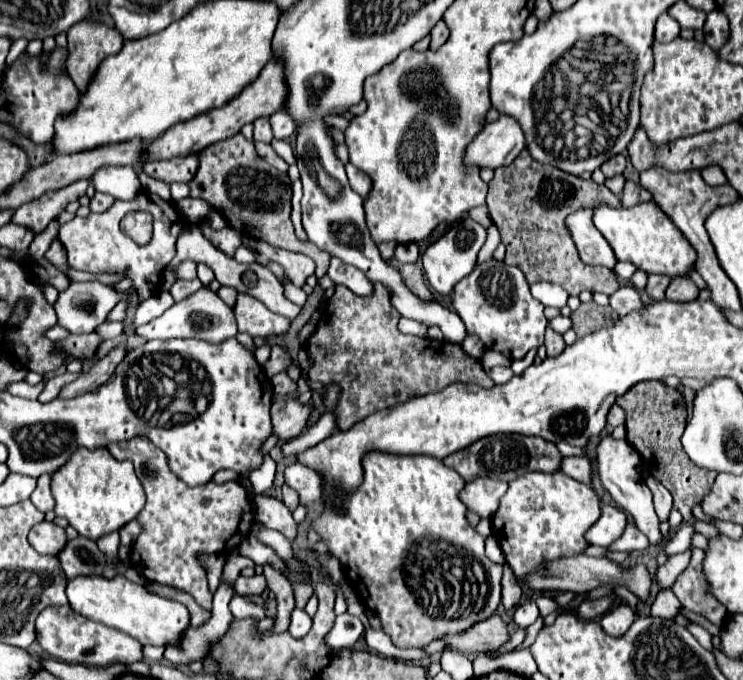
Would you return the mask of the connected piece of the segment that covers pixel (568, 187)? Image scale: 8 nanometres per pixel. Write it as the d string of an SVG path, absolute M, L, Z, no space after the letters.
M522 150L512 164L494 170L494 178L488 184L486 204L492 222L500 230L502 244L506 246L504 262L522 268L530 284L542 280L552 282L562 286L570 296L578 296L582 290L604 292L612 296L620 288L612 270L588 266L580 260L564 222L566 216L578 208L596 208L600 204L620 208L620 198L614 196L606 186L562 172L550 164L538 164L528 156L526 150Z

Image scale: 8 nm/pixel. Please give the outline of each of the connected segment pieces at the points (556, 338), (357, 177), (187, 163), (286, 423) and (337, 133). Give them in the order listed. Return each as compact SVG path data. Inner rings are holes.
M550 326L546 328L546 340L544 340L544 346L546 346L546 350L548 350L548 356L558 356L558 354L566 348L562 334L554 332Z
M346 164L346 174L348 174L348 180L350 180L350 186L354 188L354 192L358 192L360 196L366 198L366 192L370 190L370 178L358 170L354 164Z
M190 154L190 156L184 156L184 158L174 158L174 160L152 160L152 162L146 162L142 166L142 170L148 176L162 180L166 184L188 182L190 176L194 176L196 168L198 168L196 154Z
M298 399L274 400L270 409L274 434L278 434L280 440L296 438L306 428L312 410L312 400L308 404L302 404Z
M336 116L336 120L330 124L336 142L342 142L342 138L344 138L344 130L348 128L348 124L350 124L350 120L346 120L346 118L342 118L342 116Z

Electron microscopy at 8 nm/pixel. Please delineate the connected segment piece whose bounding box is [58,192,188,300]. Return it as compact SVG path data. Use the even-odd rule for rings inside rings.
M140 192L130 202L116 200L102 214L88 214L86 218L76 216L74 220L62 224L60 232L58 232L58 240L64 244L64 248L68 252L68 264L74 270L98 274L98 272L124 272L124 270L128 272L128 268L130 268L130 276L134 280L134 288L138 290L138 298L146 300L148 296L152 296L156 292L162 270L174 258L178 234L186 226L188 225L182 222L182 214L178 212L178 208L172 202L164 202L150 192ZM134 210L144 210L154 216L154 236L152 236L150 244L146 244L146 246L138 246L138 244L130 242L130 238L126 238L120 232L118 224L122 220L122 216L128 212L134 212Z

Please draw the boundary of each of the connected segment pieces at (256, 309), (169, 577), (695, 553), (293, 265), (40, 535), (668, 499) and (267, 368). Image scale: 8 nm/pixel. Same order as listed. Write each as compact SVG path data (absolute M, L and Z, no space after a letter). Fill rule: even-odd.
M238 294L234 316L238 322L240 332L248 332L252 338L260 336L266 338L270 334L284 334L290 326L290 320L270 312L262 302L254 300L252 296Z
M136 436L122 444L114 442L106 448L114 458L134 462L146 490L146 506L136 516L142 526L142 534L132 544L132 566L150 582L170 584L190 592L202 608L210 610L212 592L208 588L206 572L196 560L196 552L228 552L234 548L234 536L236 546L242 542L242 538L250 532L254 518L248 492L238 482L210 482L190 488L174 474L170 480L166 456L162 456L162 452L154 448L146 436Z
M692 546L692 560L688 568L676 578L672 590L686 610L702 614L712 624L722 626L726 618L726 608L722 608L722 604L710 594L708 590L710 584L706 582L702 566L704 566L704 550Z
M242 238L242 245L251 247L255 254L258 255L258 262L266 264L266 262L278 262L288 280L294 282L296 286L304 286L306 278L312 276L312 260L306 254L300 252L290 252L290 250L280 250L274 246L268 246L264 242L252 240L251 238Z
M46 520L30 530L28 540L40 554L60 554L68 542L64 528Z
M648 478L646 484L648 484L648 488L650 488L652 494L654 494L654 506L656 506L658 518L660 518L662 522L666 522L666 520L668 520L668 514L670 514L670 510L672 510L672 496L670 496L670 492L668 492L666 488L662 488L662 484L658 484L658 480Z
M272 346L272 354L270 360L262 366L264 373L268 378L279 372L285 371L292 364L292 356L288 354L288 350L284 346Z

